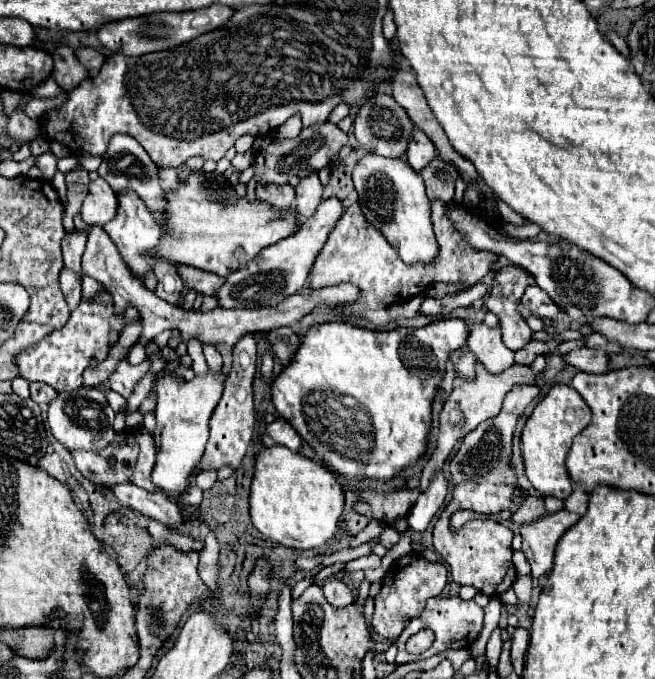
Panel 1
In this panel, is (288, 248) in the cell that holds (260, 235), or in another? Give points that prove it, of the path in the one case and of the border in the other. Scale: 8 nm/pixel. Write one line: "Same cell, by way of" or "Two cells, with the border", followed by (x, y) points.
Two cells, with the border (251, 261), (265, 247), (274, 245), (277, 241), (295, 234), (298, 226)

